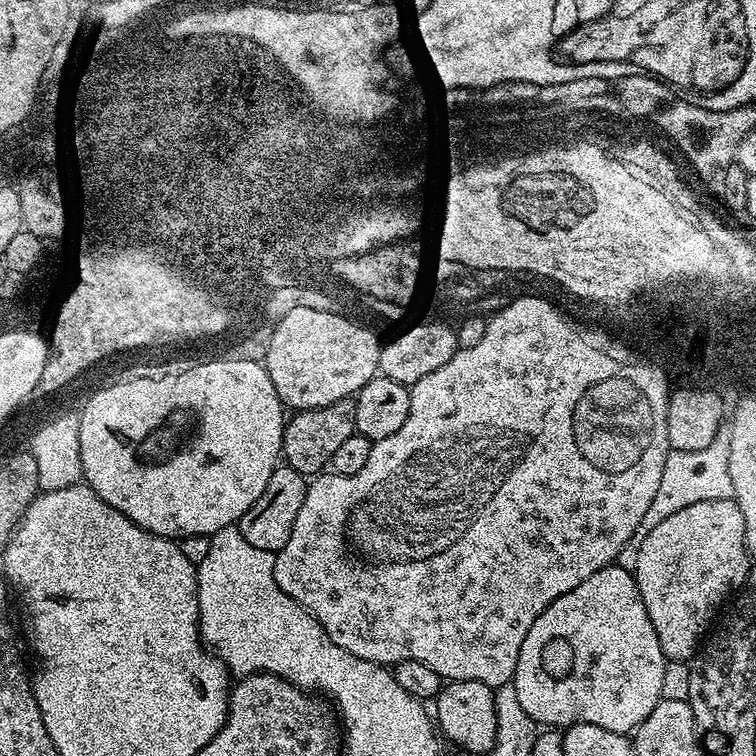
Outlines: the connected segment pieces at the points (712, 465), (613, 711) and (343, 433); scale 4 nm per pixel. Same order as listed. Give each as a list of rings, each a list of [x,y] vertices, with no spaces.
[[[721,430],[703,450],[671,450],[666,458],[666,466],[662,466],[662,482],[658,482],[658,494],[654,494],[654,502],[646,509],[642,522],[638,522],[640,536],[650,534],[654,526],[662,522],[662,518],[670,518],[670,514],[678,514],[678,510],[686,510],[686,506],[694,506],[694,502],[714,502],[730,500],[734,494],[734,486],[730,482],[730,434]]]
[[[613,562],[598,570],[598,574],[590,574],[582,586],[574,586],[574,590],[562,594],[562,598],[546,606],[546,610],[534,618],[534,626],[530,626],[526,642],[522,642],[511,684],[518,690],[522,710],[526,710],[537,725],[589,724],[602,726],[602,730],[628,734],[647,718],[650,710],[654,710],[662,699],[666,657],[662,654],[658,634],[654,634],[654,622],[650,622],[650,614],[646,614],[635,575],[618,565]]]
[[[355,399],[330,402],[330,406],[296,410],[287,417],[284,426],[282,460],[287,467],[298,470],[306,478],[315,477],[329,467],[338,446],[346,438],[357,435]]]

